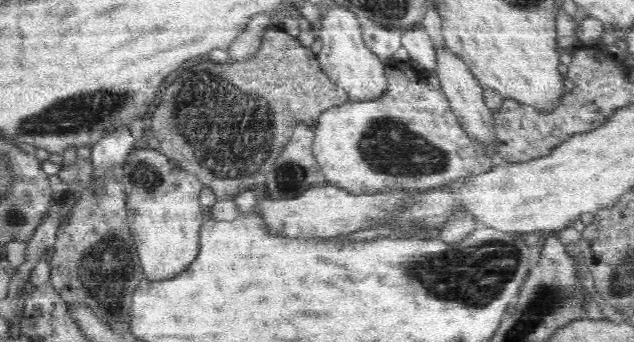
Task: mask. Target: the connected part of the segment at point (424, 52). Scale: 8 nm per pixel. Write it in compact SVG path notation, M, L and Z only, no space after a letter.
M419 25L415 30L402 33L401 42L412 60L421 64L425 70L435 71L436 49L425 27Z

